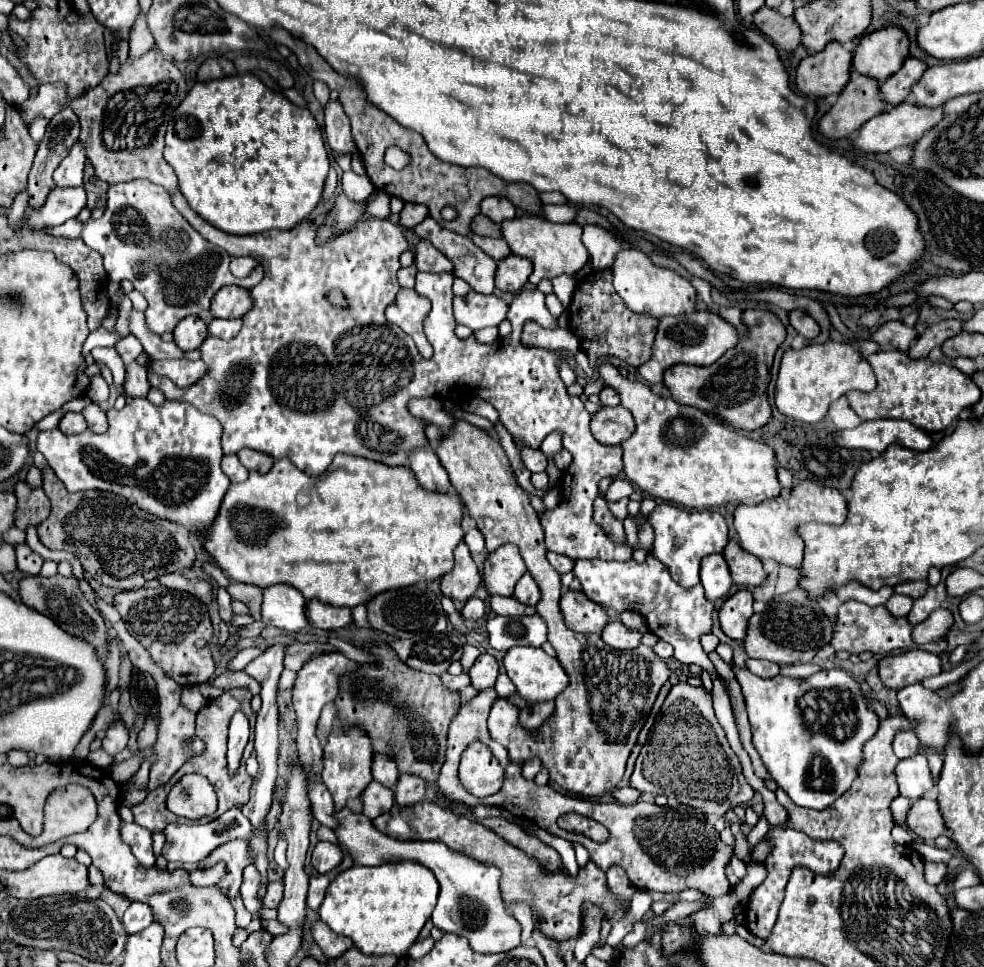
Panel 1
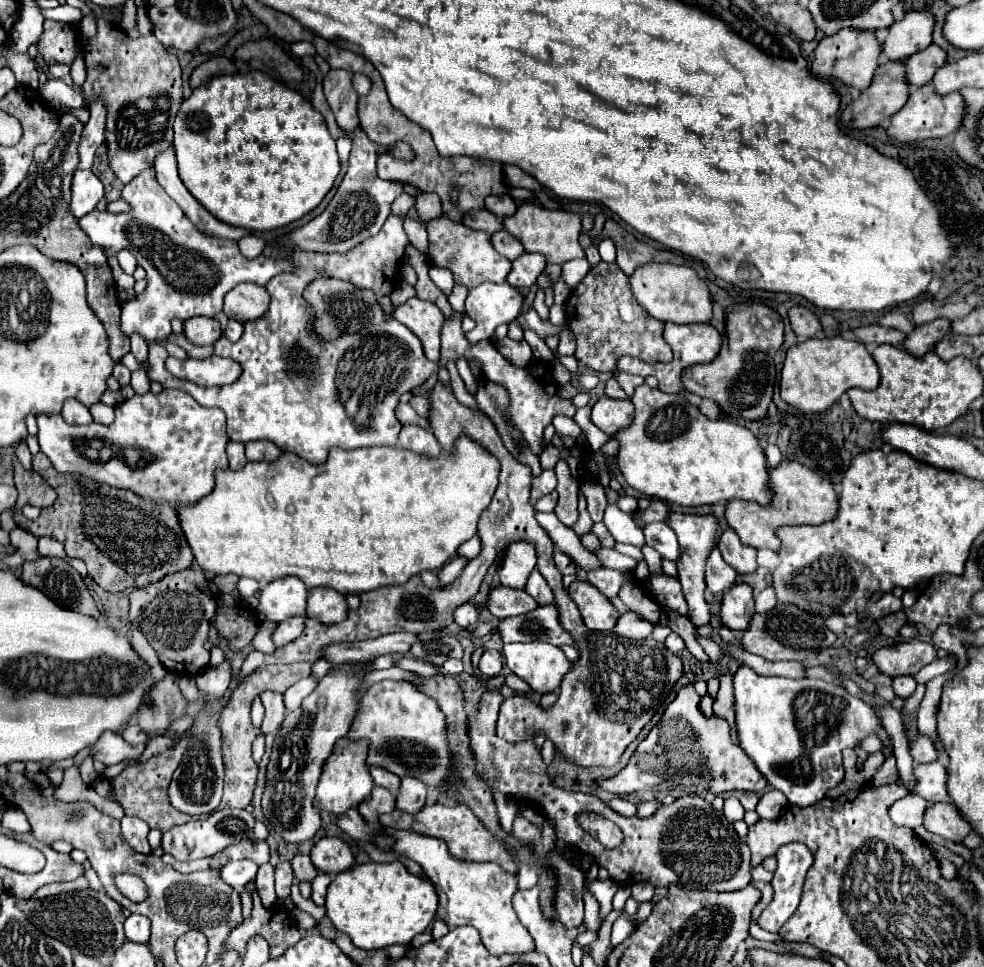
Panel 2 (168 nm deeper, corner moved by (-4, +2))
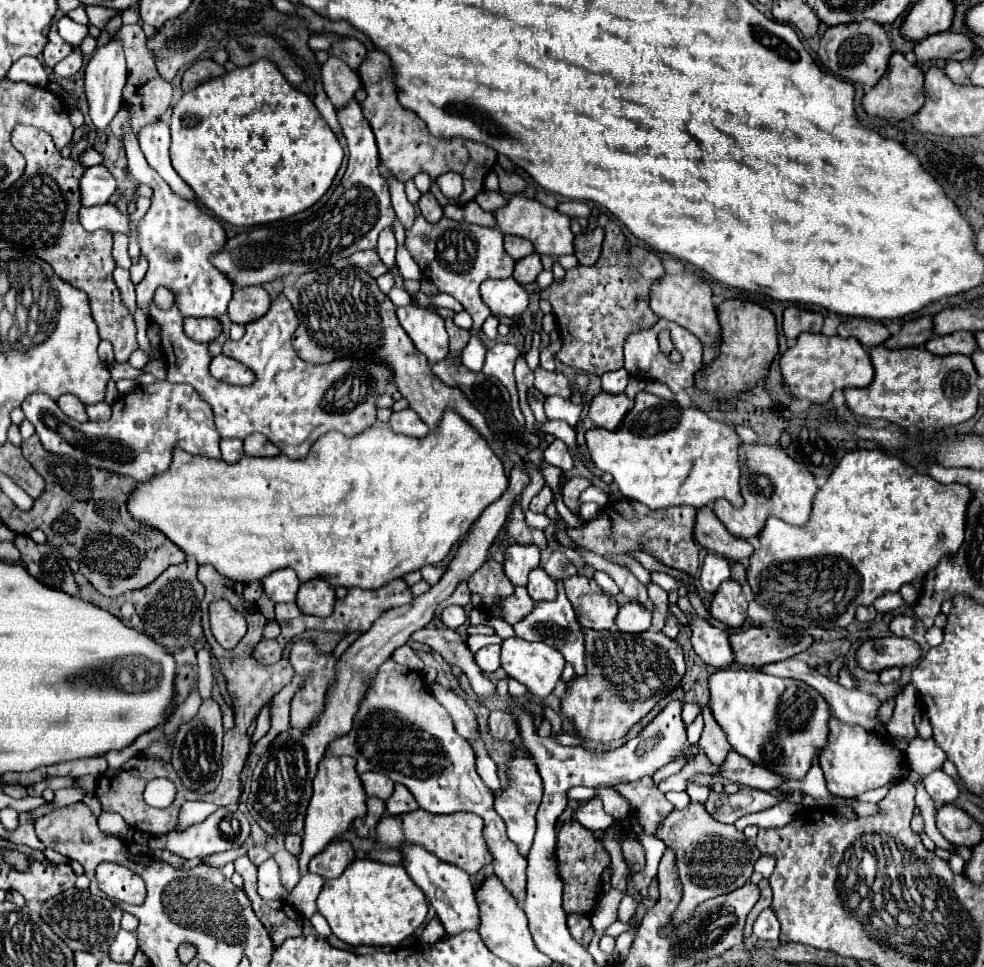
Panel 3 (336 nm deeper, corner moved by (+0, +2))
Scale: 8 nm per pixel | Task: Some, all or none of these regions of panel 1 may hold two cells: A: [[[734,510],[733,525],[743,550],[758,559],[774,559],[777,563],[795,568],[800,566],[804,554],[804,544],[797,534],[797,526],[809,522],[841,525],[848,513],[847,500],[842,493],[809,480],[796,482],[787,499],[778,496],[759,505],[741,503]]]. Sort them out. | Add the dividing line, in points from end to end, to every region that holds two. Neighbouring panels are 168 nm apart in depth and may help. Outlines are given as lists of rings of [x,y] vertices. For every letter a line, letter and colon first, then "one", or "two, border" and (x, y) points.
A: one

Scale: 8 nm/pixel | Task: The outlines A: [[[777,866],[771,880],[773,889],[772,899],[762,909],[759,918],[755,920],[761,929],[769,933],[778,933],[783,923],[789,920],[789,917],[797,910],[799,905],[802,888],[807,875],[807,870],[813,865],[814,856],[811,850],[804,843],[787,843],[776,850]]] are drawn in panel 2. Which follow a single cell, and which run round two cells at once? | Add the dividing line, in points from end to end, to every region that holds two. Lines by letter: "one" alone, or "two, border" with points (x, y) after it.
A: one

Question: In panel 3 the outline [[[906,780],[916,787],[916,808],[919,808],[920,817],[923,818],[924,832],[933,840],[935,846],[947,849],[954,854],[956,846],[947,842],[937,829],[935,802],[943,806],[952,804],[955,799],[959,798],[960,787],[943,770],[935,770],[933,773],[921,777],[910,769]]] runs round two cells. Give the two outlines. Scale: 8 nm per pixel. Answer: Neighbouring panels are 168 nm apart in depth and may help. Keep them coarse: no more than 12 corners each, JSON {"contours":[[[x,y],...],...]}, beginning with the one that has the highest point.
{"contours":[[[910,769],[906,780],[916,787],[916,808],[924,821],[924,832],[935,846],[955,853],[936,825],[935,802]],[[943,770],[922,777],[933,802],[959,798],[960,787]]]}

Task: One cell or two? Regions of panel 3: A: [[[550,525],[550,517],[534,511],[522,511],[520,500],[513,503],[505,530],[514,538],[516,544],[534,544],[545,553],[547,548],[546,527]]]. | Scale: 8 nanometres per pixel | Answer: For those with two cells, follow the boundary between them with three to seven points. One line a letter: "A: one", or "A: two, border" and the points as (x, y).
A: two, border (524, 512), (524, 521), (529, 526), (545, 531)

